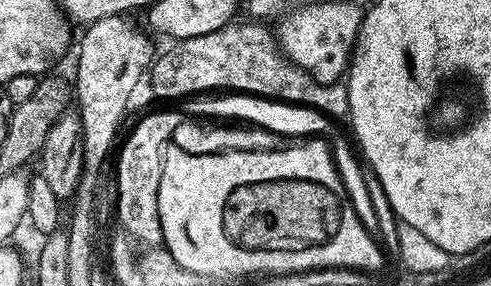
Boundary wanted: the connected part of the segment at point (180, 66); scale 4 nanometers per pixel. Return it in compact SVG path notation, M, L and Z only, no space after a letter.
M244 19L241 25L237 23L229 23L223 25L218 31L214 31L210 35L194 35L194 39L186 39L185 41L178 41L169 44L169 49L164 54L157 56L153 60L150 66L150 81L152 77L152 93L156 97L176 97L175 99L183 99L193 94L211 94L213 91L235 91L237 94L252 94L256 97L266 97L271 101L287 101L292 105L308 106L312 109L316 109L318 112L325 115L333 115L332 113L341 113L341 115L347 114L348 112L348 86L344 83L337 83L335 85L323 85L313 79L309 73L302 71L302 67L298 67L293 61L288 60L283 53L280 52L273 34L270 32L267 24L257 23L252 19Z

